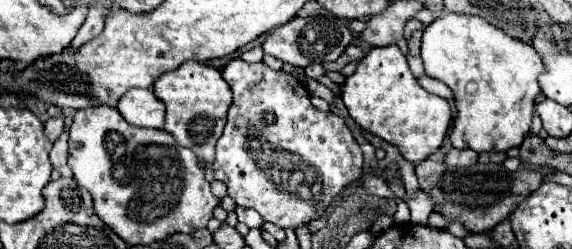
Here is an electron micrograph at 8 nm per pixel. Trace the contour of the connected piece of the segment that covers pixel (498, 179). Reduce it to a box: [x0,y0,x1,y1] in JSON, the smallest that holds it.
[415,159,543,233]

